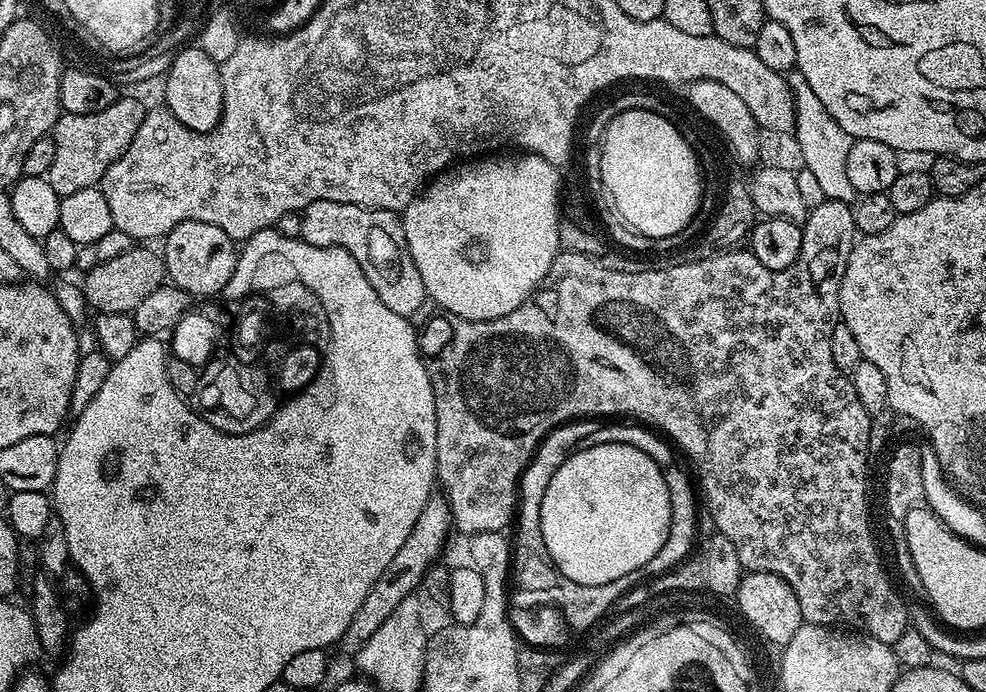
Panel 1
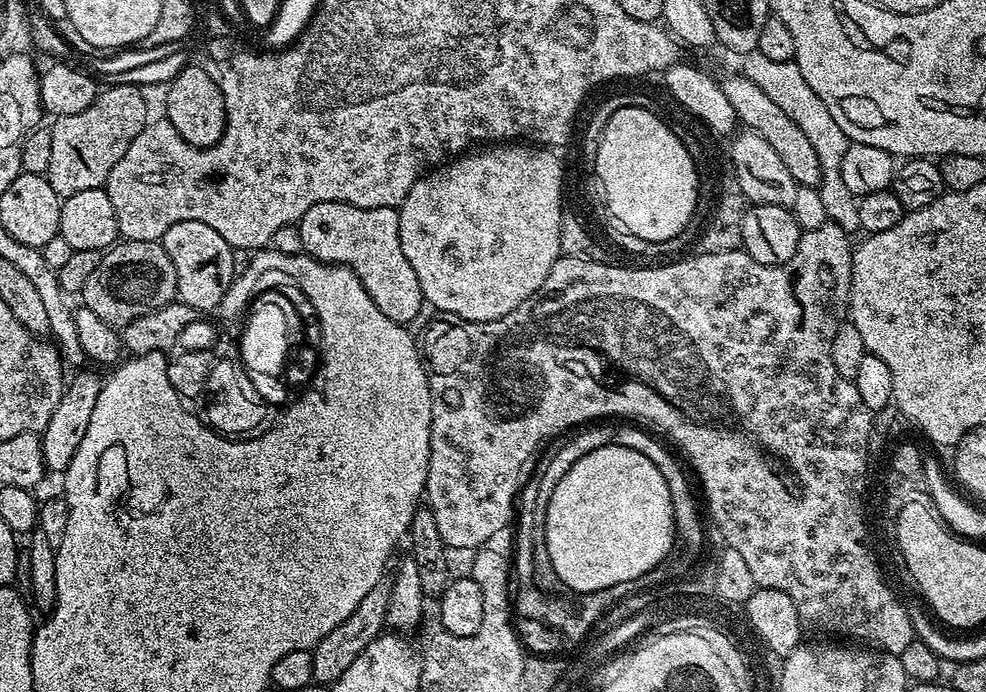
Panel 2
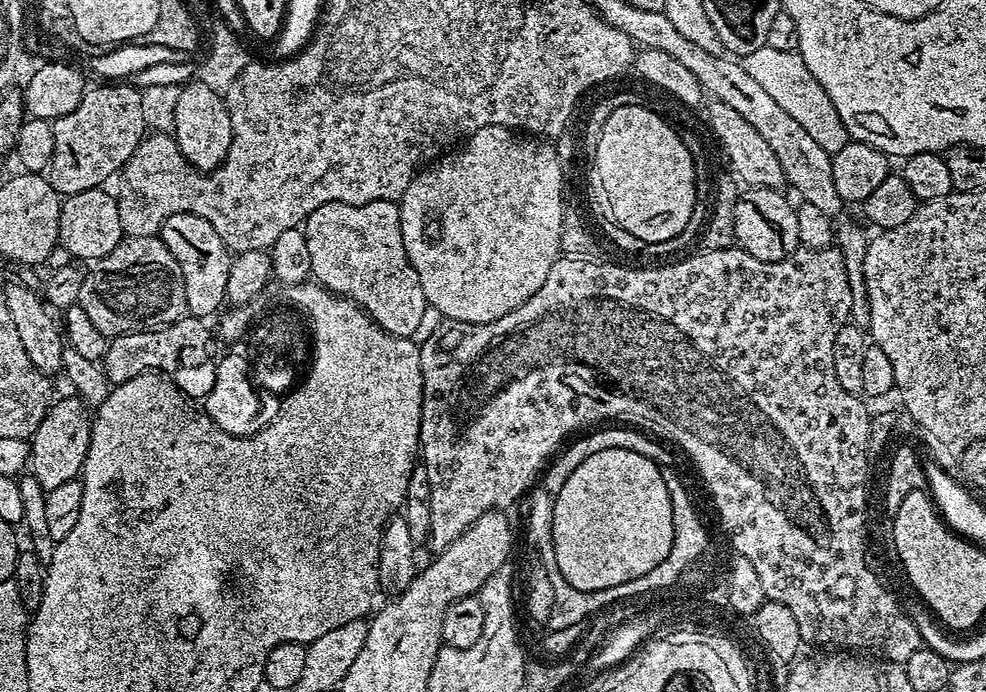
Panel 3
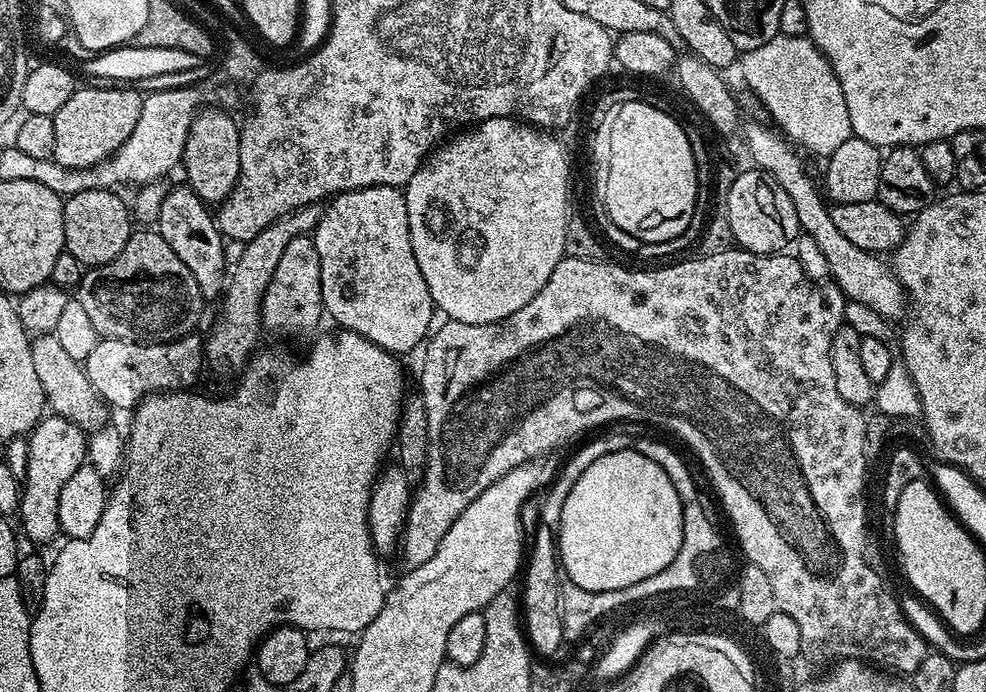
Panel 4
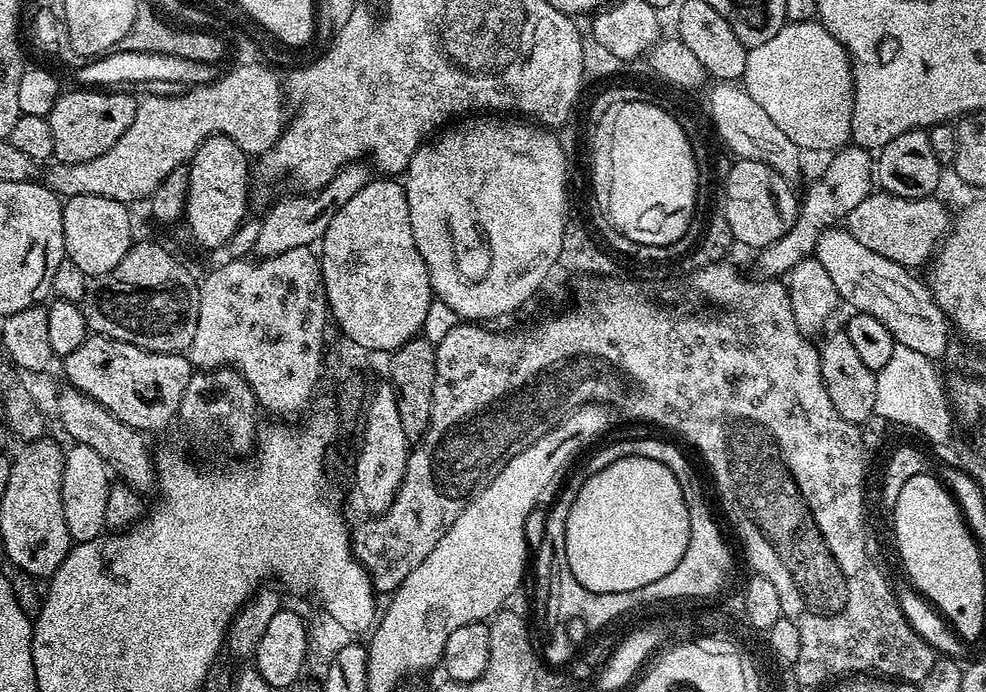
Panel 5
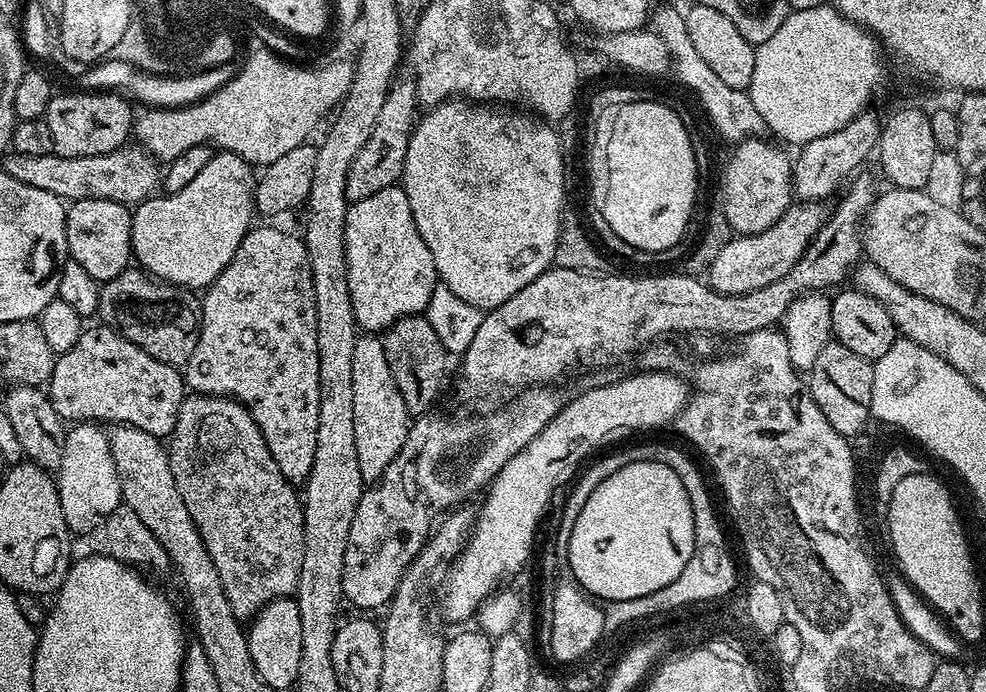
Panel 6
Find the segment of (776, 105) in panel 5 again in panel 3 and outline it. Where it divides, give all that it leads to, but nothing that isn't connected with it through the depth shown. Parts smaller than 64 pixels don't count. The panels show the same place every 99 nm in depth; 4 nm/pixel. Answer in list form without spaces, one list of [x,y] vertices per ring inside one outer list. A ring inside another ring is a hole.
[[[765,46],[754,50],[754,54],[743,56],[742,63],[746,74],[752,75],[774,97],[774,102],[786,110],[786,114],[792,115],[810,133],[810,138],[822,146],[822,150],[831,154],[850,143],[846,126],[842,126],[842,118],[838,118],[834,102],[830,102],[830,94],[826,94],[818,78],[810,74],[809,64],[802,62],[799,51],[774,50]]]

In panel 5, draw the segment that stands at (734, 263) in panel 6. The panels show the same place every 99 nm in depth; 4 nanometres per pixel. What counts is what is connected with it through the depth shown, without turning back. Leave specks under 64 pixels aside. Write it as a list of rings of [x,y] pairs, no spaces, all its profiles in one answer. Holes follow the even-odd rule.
[[[845,146],[831,153],[829,160],[832,161],[821,170],[820,177],[805,190],[804,196],[802,192],[802,199],[798,204],[794,226],[790,226],[790,230],[786,234],[782,234],[782,238],[778,238],[778,242],[759,249],[757,256],[760,257],[757,258],[756,264],[760,267],[759,275],[761,277],[787,277],[791,268],[798,266],[798,262],[802,262],[807,256],[815,253],[816,237],[819,233],[825,232],[828,228],[837,227],[841,222],[847,221],[850,210],[854,210],[854,206],[859,206],[864,199],[872,195],[874,191],[874,156],[869,149]]]

